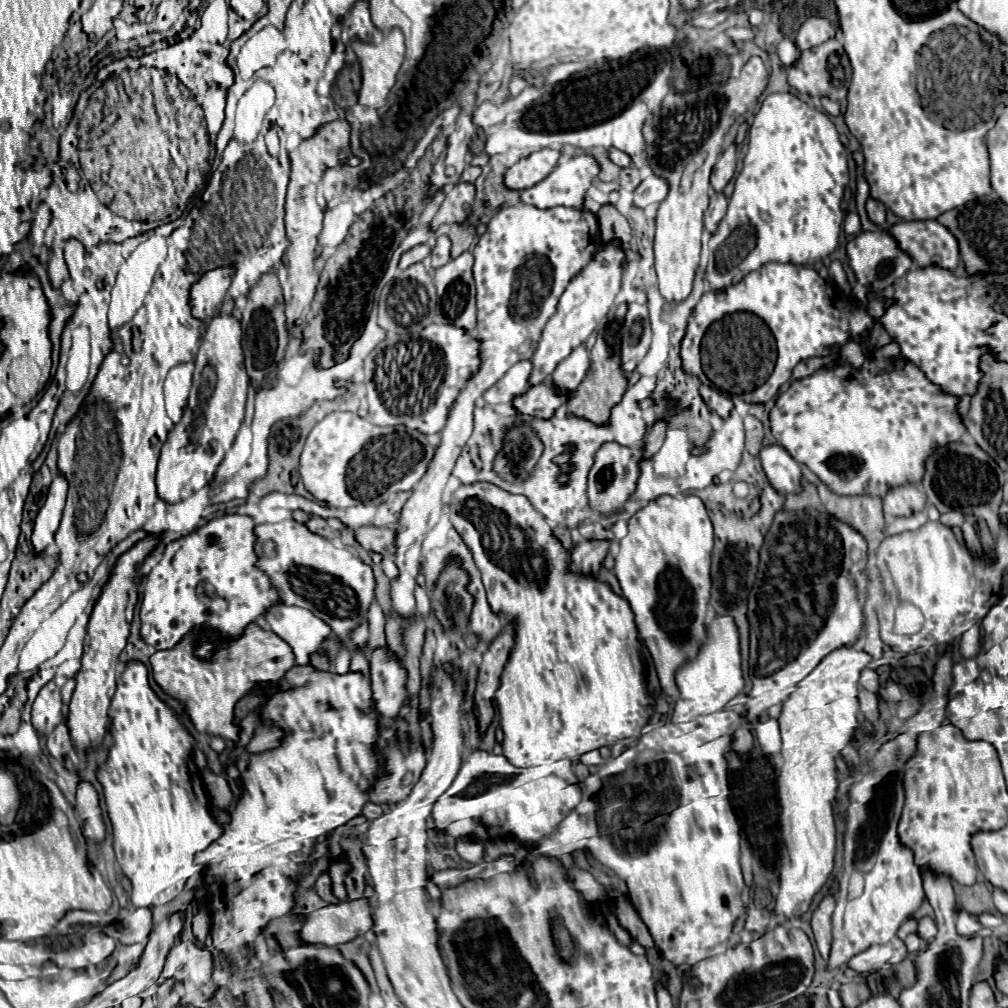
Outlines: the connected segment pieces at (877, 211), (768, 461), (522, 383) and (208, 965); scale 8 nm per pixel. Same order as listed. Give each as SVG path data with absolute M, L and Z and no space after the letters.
M868 198L868 202L866 202L866 212L868 212L868 218L870 218L876 226L884 226L884 222L886 222L886 206L884 206L880 200Z
M780 444L762 446L760 462L774 490L778 490L780 494L800 492L800 464Z
M528 360L514 364L492 388L484 392L484 400L488 404L500 404L500 402L510 402L518 394L524 394L528 390L530 372L532 364Z
M176 942L166 956L162 976L172 976L180 982L204 984L212 976L212 956L206 948L194 942Z

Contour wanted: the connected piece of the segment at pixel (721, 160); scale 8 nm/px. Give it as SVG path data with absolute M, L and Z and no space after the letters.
M730 144L724 148L724 152L718 156L718 162L712 168L710 184L716 192L724 190L728 180L734 176L734 168L736 168L736 144Z

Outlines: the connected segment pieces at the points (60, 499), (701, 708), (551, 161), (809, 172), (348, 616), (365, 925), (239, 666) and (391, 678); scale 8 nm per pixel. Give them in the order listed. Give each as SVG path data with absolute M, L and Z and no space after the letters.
M58 474L52 480L46 502L36 516L36 524L32 532L32 544L36 552L44 552L46 546L54 542L54 532L60 526L64 502L66 502L66 478L64 474Z
M720 616L708 626L708 640L700 648L696 660L686 662L676 672L676 684L680 696L676 700L672 722L688 722L702 714L712 714L722 710L736 694L744 688L744 678L740 670L740 648L738 648L738 628L730 616Z
M558 150L532 152L530 156L518 160L514 166L508 168L504 182L512 190L530 188L530 186L538 184L540 180L544 180L544 176L548 176L548 172L552 172L558 158L560 158Z
M794 94L766 96L750 126L748 152L744 156L742 172L736 176L734 192L728 202L728 212L718 222L716 232L708 240L710 258L706 266L706 280L710 288L718 292L732 286L734 274L738 270L744 276L768 262L792 262L796 266L812 268L814 262L834 252L844 220L840 204L844 196L844 186L848 184L846 160L848 152L844 146L840 146L838 132L824 112L810 108Z
M282 520L276 524L256 524L254 528L258 556L256 566L270 578L284 604L308 608L330 624L332 632L346 638L368 616L368 606L374 598L372 568L346 548L336 548L330 540L310 532L306 524Z
M368 898L344 900L308 914L300 938L308 944L338 946L366 934L372 924Z
M248 624L240 638L218 638L214 654L204 660L194 654L194 648L202 638L214 642L218 632L196 626L192 628L172 650L158 650L150 656L152 676L156 684L172 698L184 704L184 712L198 732L206 732L220 738L238 740L238 728L232 724L234 704L260 682L280 682L284 672L294 666L292 648L280 640L274 632L262 630L258 624Z
M388 646L370 652L370 678L376 710L386 718L398 718L400 706L408 696L408 672L402 660L396 658Z

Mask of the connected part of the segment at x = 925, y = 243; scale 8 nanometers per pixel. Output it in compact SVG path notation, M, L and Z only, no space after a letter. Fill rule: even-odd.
M936 220L924 222L898 222L888 228L898 248L908 254L920 268L938 266L954 270L958 266L958 242L956 238L938 224Z

